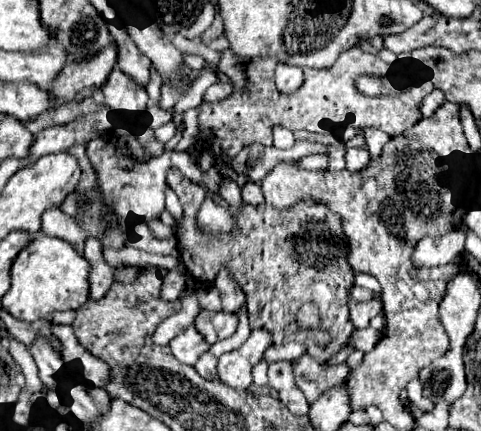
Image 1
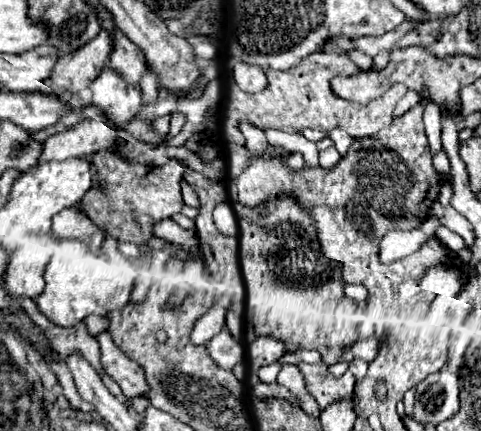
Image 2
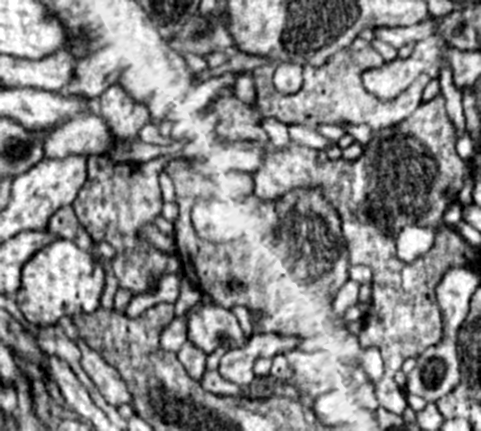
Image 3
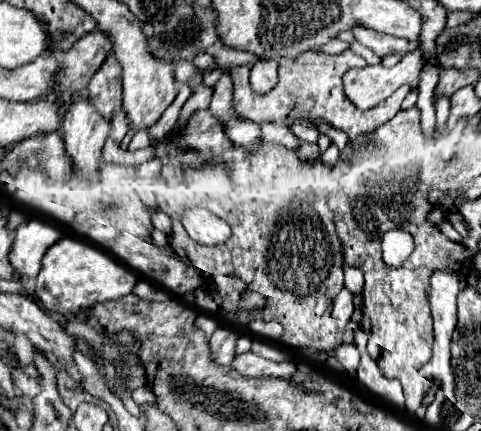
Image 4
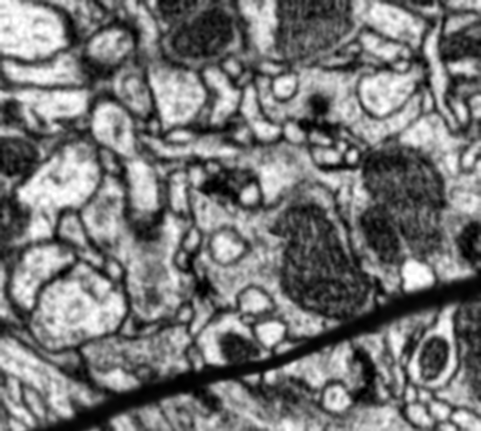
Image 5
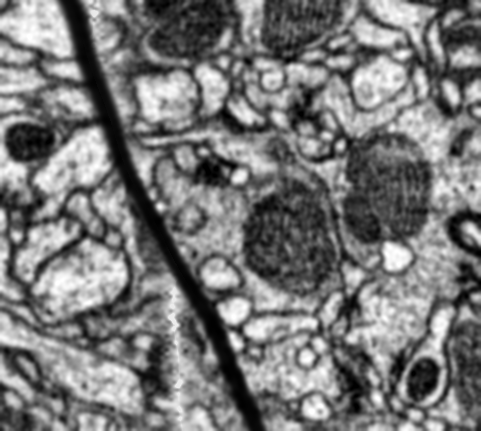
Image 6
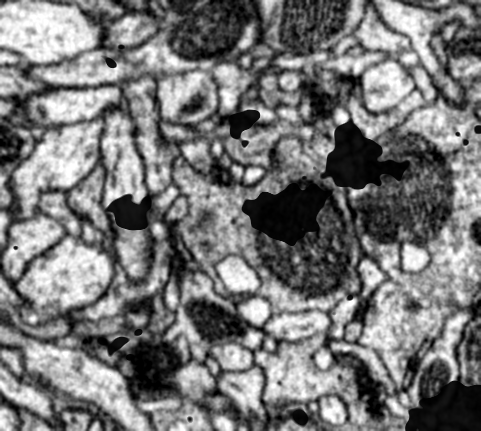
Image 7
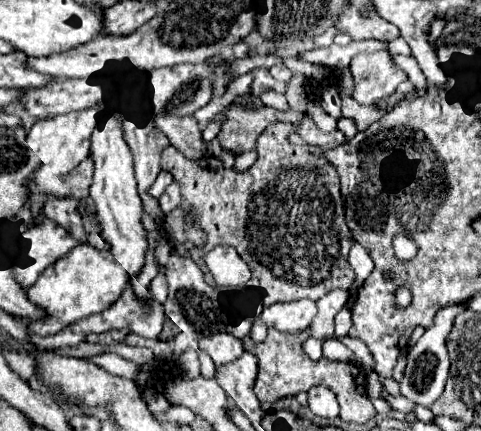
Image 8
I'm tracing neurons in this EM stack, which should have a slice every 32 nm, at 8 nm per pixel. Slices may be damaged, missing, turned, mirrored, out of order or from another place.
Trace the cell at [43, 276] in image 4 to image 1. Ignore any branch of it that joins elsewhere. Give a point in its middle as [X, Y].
[48, 278]

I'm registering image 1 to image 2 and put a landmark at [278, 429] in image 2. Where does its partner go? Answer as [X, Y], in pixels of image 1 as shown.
[267, 428]

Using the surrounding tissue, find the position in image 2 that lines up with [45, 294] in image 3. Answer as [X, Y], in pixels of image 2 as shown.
[70, 294]

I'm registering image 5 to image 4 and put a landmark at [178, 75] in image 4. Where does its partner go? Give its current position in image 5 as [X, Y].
[204, 76]

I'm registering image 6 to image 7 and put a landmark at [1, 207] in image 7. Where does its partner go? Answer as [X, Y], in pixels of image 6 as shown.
[23, 205]

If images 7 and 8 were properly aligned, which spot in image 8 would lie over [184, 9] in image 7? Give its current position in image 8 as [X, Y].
[175, 0]

